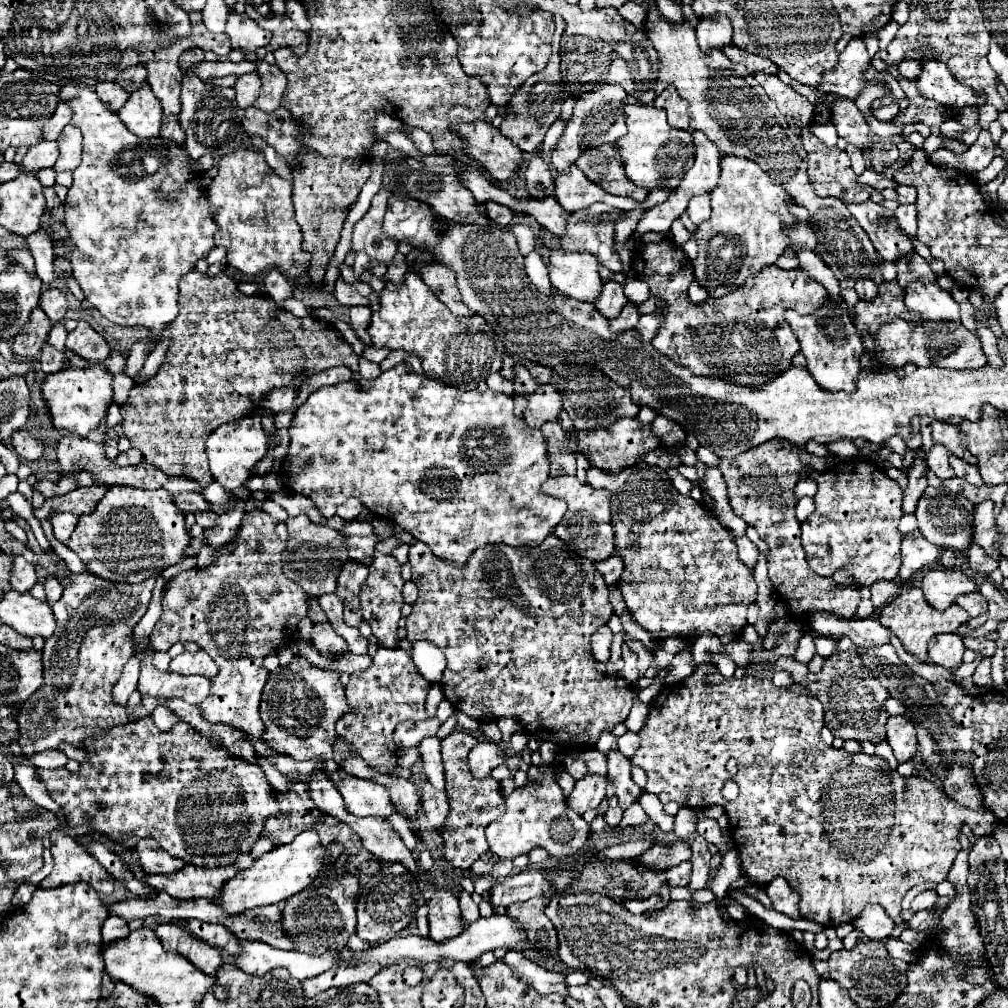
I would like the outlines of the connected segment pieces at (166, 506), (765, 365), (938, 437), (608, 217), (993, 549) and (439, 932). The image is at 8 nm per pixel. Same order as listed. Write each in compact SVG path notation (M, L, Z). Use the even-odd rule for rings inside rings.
M112 486L96 510L80 518L64 544L78 554L86 570L94 576L132 584L158 576L164 568L182 562L182 552L190 540L190 532L184 528L184 512L174 506L168 490Z
M668 238L634 250L630 264L636 276L648 284L650 296L666 302L662 310L664 322L658 326L652 346L696 376L730 378L732 382L742 374L778 376L782 370L790 368L794 354L800 350L798 338L784 318L784 310L792 308L801 315L812 314L828 298L826 288L800 268L782 270L770 264L732 294L692 304L688 300L688 286L694 280L692 260Z
M934 420L932 422L932 440L946 446L950 454L966 460L968 464L978 464L978 458L974 458L968 448L962 444L964 438L960 438L960 432L958 432L958 426L950 426L950 424L944 424L944 422L938 422Z
M596 202L594 206L586 208L586 210L578 210L574 214L570 214L568 218L568 226L566 226L566 234L564 236L554 236L552 232L540 228L540 236L546 244L546 248L560 248L560 250L572 250L572 252L590 252L598 258L598 262L602 266L606 266L612 272L622 272L622 262L620 256L614 250L614 226L616 226L616 218L622 214L622 210L616 210L608 204Z
M990 500L978 504L974 508L974 544L982 546L986 556L1000 560L1000 536L996 528L996 516L994 516L994 504Z
M436 886L434 896L426 904L428 904L430 938L434 942L442 942L462 934L464 930L462 912L458 906L458 898L452 892Z

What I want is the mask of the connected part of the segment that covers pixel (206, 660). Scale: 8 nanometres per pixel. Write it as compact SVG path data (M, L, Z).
M198 650L196 654L184 652L176 658L170 660L170 668L168 672L176 672L176 674L198 674L198 676L206 676L206 678L214 678L218 674L218 668L214 664L214 660L204 654L204 650Z

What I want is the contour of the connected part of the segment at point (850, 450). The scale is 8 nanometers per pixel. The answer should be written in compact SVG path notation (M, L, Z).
M848 438L838 440L838 442L830 442L830 444L826 444L826 446L828 446L828 450L830 450L832 454L836 454L836 456L840 456L840 458L854 458L854 456L856 456L856 446L854 446L854 442L848 440Z

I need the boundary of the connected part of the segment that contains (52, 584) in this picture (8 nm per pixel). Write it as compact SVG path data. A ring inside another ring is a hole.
M46 578L44 588L46 588L46 596L48 596L50 604L54 604L54 602L58 602L58 598L62 598L62 586L56 578Z

